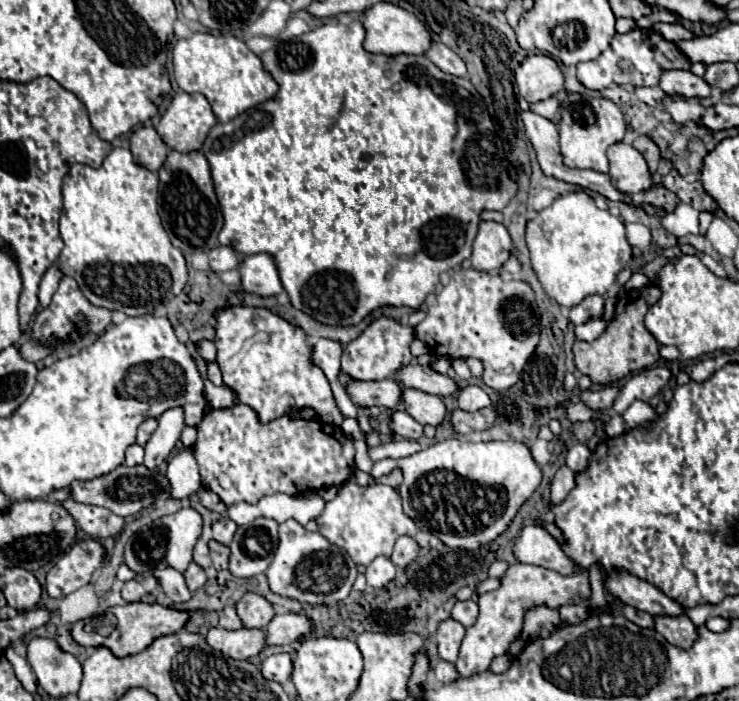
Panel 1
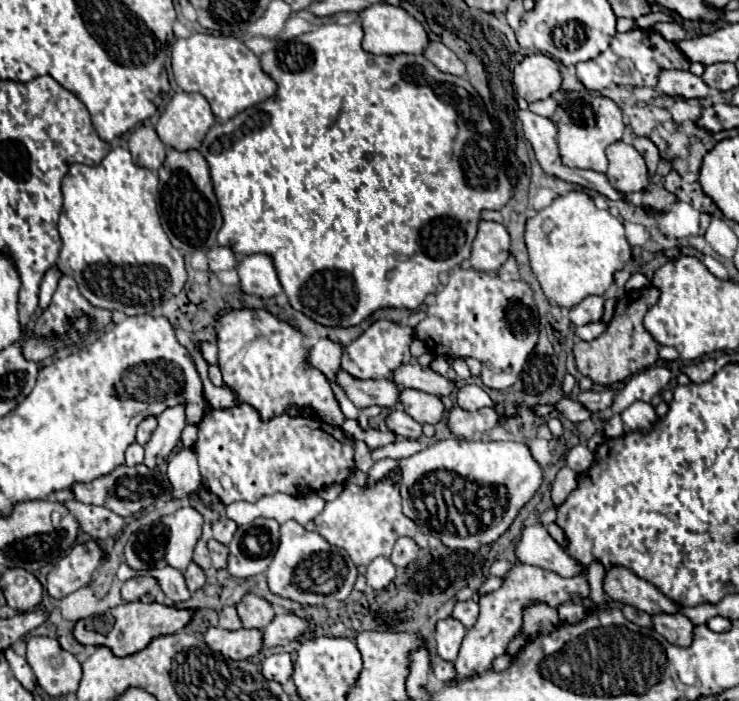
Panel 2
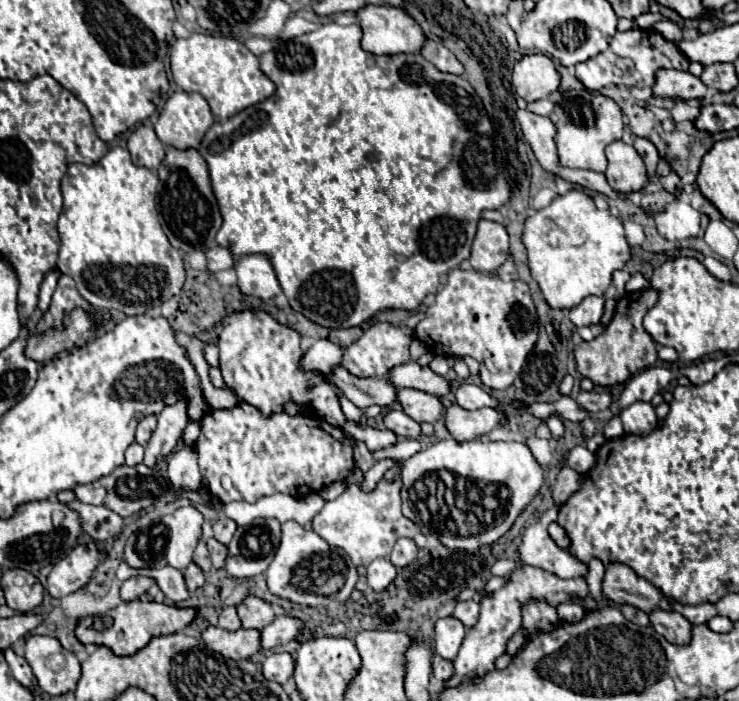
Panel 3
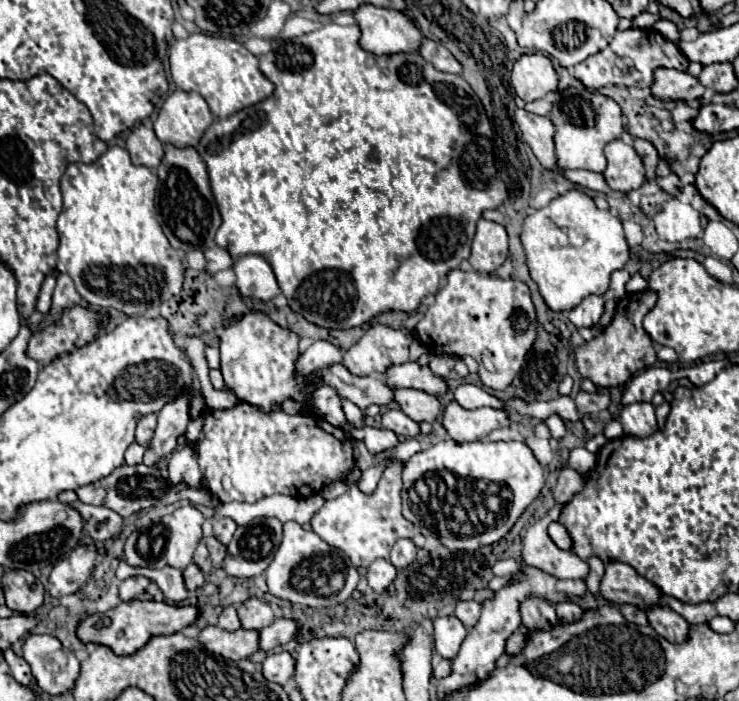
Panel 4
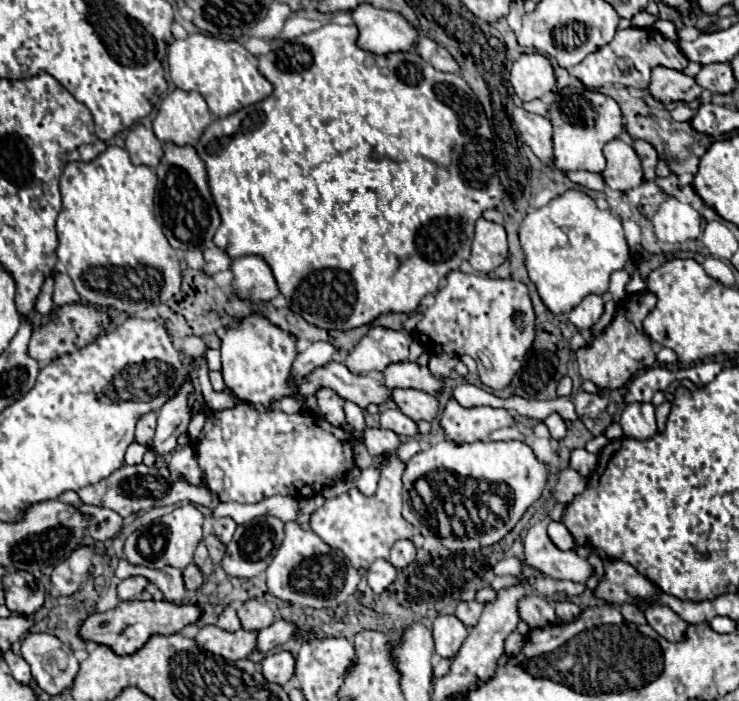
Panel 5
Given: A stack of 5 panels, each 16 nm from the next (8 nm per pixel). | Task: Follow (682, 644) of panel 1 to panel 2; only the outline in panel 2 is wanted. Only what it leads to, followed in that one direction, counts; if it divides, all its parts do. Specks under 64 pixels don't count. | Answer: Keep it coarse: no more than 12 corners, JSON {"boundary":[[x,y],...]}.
{"boundary":[[656,612],[652,628],[670,644],[692,642],[692,622],[682,614]]}

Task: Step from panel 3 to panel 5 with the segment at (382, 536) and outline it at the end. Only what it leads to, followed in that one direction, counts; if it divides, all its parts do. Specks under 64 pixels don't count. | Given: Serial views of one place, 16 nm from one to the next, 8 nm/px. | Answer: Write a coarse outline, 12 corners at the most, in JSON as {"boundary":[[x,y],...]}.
{"boundary":[[404,462],[374,466],[372,498],[358,488],[324,500],[310,530],[354,568],[388,560],[416,528],[400,514]]}

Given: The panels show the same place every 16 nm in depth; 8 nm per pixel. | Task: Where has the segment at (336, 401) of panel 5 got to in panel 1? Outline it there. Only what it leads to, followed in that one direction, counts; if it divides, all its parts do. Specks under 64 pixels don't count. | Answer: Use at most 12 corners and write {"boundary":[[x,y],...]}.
{"boundary":[[224,308],[224,386],[260,422],[312,408],[342,424],[306,334],[266,308]]}

